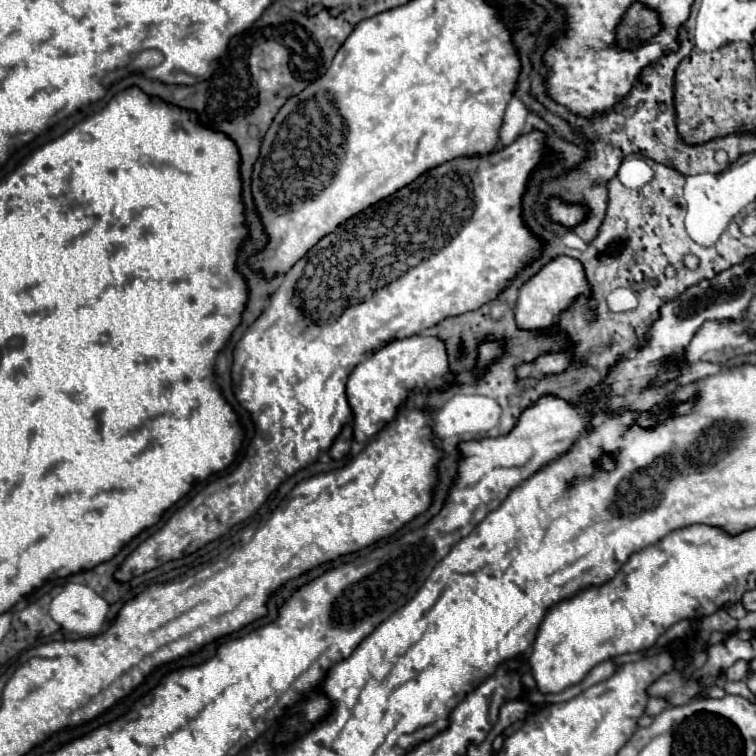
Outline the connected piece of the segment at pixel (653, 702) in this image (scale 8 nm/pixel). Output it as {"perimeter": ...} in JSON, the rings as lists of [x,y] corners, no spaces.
{"perimeter":[[[652,697],[652,699],[648,701],[648,705],[646,705],[646,713],[652,715],[652,717],[656,717],[656,715],[660,715],[666,707],[668,707],[668,701],[666,701],[666,699],[662,699],[662,697]]]}

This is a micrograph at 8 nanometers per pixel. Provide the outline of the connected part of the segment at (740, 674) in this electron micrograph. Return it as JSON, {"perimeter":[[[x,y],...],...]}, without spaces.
{"perimeter":[[[738,661],[738,663],[734,663],[732,667],[726,669],[726,677],[728,677],[728,681],[740,681],[740,679],[744,679],[744,677],[746,677],[746,669],[748,669],[748,663],[746,663],[746,661]]]}

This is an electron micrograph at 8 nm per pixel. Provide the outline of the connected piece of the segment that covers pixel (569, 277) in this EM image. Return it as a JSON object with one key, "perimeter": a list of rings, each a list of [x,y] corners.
{"perimeter":[[[556,257],[546,267],[540,269],[528,283],[522,285],[518,307],[516,307],[516,323],[522,329],[548,329],[558,321],[558,313],[566,309],[580,293],[588,293],[588,283],[584,277],[582,263],[572,257]]]}

